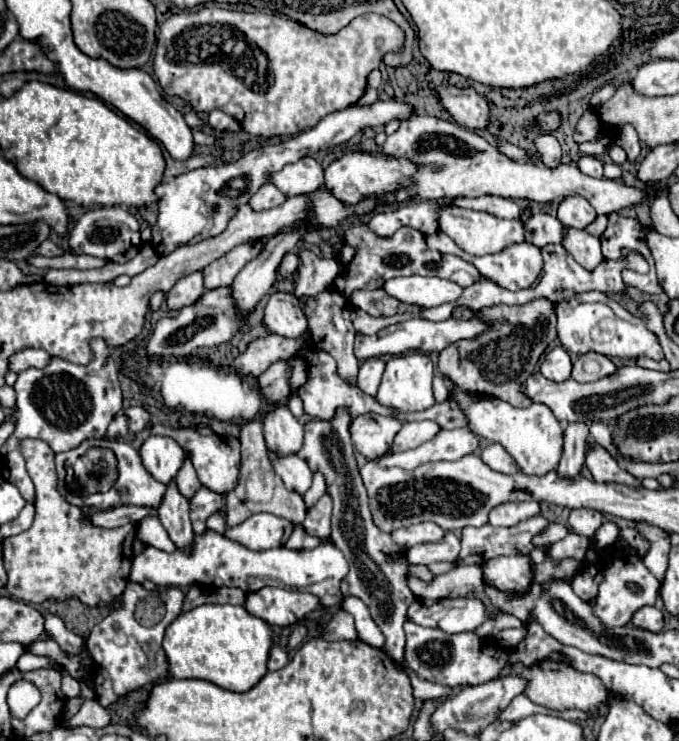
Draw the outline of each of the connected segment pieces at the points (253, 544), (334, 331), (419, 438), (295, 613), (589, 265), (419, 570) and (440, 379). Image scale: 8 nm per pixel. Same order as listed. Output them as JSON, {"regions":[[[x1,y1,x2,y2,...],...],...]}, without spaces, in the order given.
{"regions":[[[257,513,237,527,227,527,225,537,241,543,251,551,265,551,285,545,291,531,293,525,287,519,275,517,271,513]],[[323,291,319,295,313,297,301,297,301,307,309,319,309,331,311,331,311,341,315,347,331,353,337,361,337,373,343,381,347,381,349,385,355,383,357,379,357,369,359,369,359,361,353,355,353,339,355,339,355,331,353,325,349,321,349,303,341,297,337,291]],[[417,421,417,423,403,423,401,431,395,435,393,445,389,449,389,453,399,453,399,451,407,451,413,449,429,439,433,439,433,435,437,435,439,427,433,421]],[[261,587,245,597,247,613,263,619,271,627,285,627,299,621,303,615,319,607,315,595,303,591,289,591,279,587]],[[567,227,567,237,563,241,563,247,587,271,593,271,603,261,600,239,589,235,584,230]],[[407,563,407,565,409,565,409,571,407,571,409,577,417,577,417,579,421,579,425,583,431,583,435,579,433,573,429,571,429,567,425,567,425,565,413,565,413,563]],[[437,371,435,379,433,379,433,397,437,403,443,403,449,399,449,387,453,387,451,379,445,379,445,375,441,375]]]}

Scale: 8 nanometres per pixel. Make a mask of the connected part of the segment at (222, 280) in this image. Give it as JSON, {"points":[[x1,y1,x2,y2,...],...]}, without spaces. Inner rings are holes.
{"points":[[249,241,249,243,237,245,235,249,225,253,223,257,209,263,209,267,203,269,205,287,215,289,221,285,231,285,233,279,237,277,237,273,241,271,241,267,245,267,245,263,249,263,249,259,259,255,261,247,263,247,261,241]]}

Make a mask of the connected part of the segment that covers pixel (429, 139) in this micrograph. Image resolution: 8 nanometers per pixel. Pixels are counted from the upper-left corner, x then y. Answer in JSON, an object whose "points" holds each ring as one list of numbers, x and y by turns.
{"points":[[415,115,401,123,401,127,387,137,383,151,389,155,409,155,409,159,417,159,417,163,441,163,441,171,433,171,433,167,425,167,425,171,417,173,417,183,413,187,405,187,405,191,395,191,393,195,385,195,387,203,403,203,413,199,441,199,441,197,481,197,481,195,497,195,511,199,531,199,531,201,553,201,569,195,585,197,599,215,609,215,627,205,635,205,647,197,645,189,627,187,621,181,611,179,593,179,581,175,573,165,559,165,557,169,549,169,545,165,519,163,497,151,495,145,487,143,477,133,453,123,443,121,429,115]]}

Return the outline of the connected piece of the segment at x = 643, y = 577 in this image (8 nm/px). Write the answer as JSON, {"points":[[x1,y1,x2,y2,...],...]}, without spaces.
{"points":[[625,555,619,559,613,559,605,573,603,573,603,581,599,585,599,593,597,597,591,599,591,607,593,607,593,615,605,625,605,627,623,627,629,623,629,619,633,617,633,611,637,611,637,607,645,607,645,605,653,605,657,595,659,595,659,587,661,583,653,577,653,573,643,565,643,559,637,555]]}

